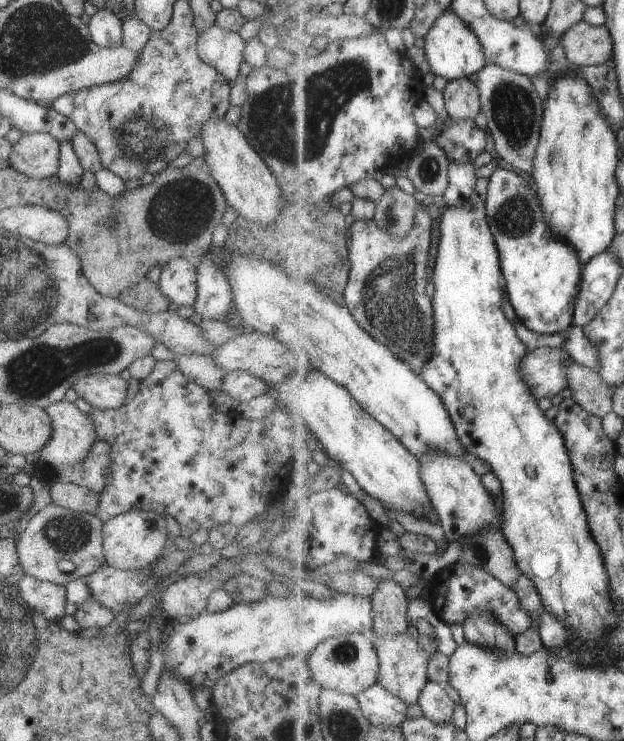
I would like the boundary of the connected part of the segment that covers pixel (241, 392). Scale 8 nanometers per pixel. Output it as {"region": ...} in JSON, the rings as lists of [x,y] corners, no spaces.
{"region":[[[235,370],[225,374],[225,378],[221,382],[221,390],[233,400],[243,402],[256,396],[265,395],[272,389],[265,380],[243,370]]]}

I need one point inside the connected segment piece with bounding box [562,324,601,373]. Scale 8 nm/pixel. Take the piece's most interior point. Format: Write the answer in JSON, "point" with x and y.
{"point":[583,351]}

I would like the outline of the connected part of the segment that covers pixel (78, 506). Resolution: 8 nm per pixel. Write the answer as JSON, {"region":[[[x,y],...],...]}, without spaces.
{"region":[[[71,483],[51,484],[50,500],[58,507],[76,513],[93,514],[99,506],[98,493]]]}

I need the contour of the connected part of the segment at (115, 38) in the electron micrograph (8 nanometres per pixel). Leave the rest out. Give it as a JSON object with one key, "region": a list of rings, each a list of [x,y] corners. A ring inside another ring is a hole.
{"region":[[[96,10],[87,24],[91,40],[101,48],[122,44],[122,19],[109,10]]]}

